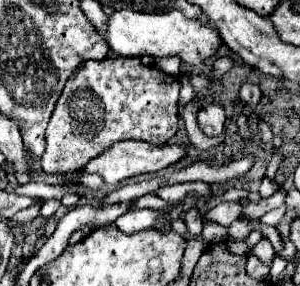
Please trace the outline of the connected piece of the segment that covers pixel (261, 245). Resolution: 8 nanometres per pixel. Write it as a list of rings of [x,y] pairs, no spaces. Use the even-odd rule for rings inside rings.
[[[261,238],[261,240],[259,240],[255,246],[253,246],[251,254],[259,256],[261,260],[267,260],[267,262],[271,262],[271,258],[273,258],[275,250],[273,250],[273,246],[271,246],[271,242],[269,242],[267,238]]]

